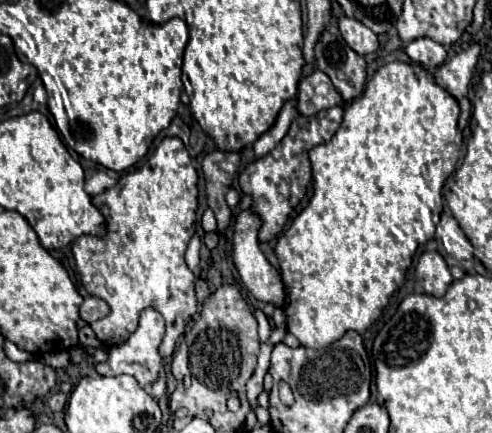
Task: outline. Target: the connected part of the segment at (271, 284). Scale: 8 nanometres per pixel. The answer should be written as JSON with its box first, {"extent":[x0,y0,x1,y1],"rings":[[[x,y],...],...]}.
{"extent":[232,209,284,307],"rings":[[[252,209],[242,211],[236,217],[234,235],[232,235],[232,261],[234,261],[234,265],[240,273],[240,279],[242,279],[244,287],[256,299],[266,301],[266,303],[274,303],[276,307],[282,307],[284,305],[284,285],[282,285],[280,273],[266,261],[266,257],[262,255],[262,251],[258,247],[258,229],[260,229],[260,219]]]}

